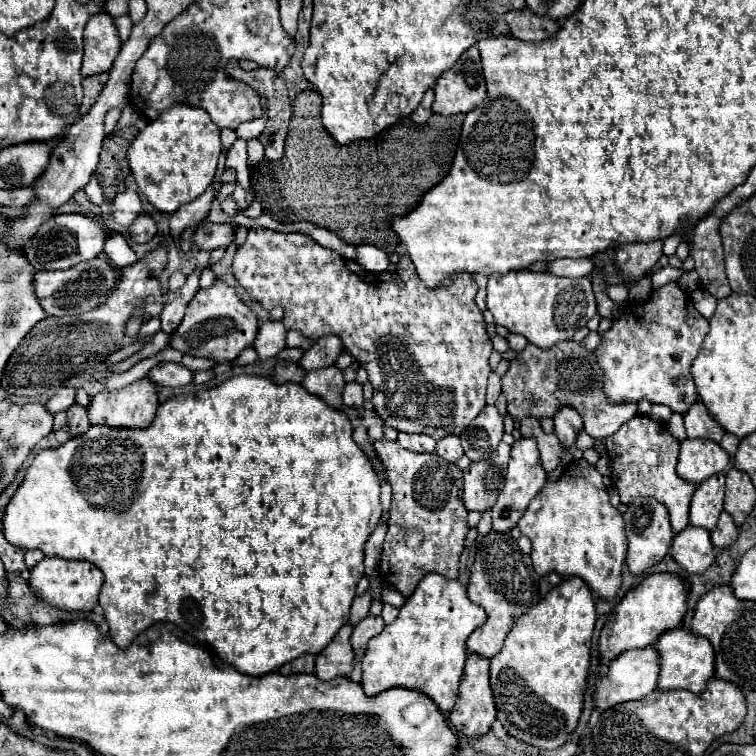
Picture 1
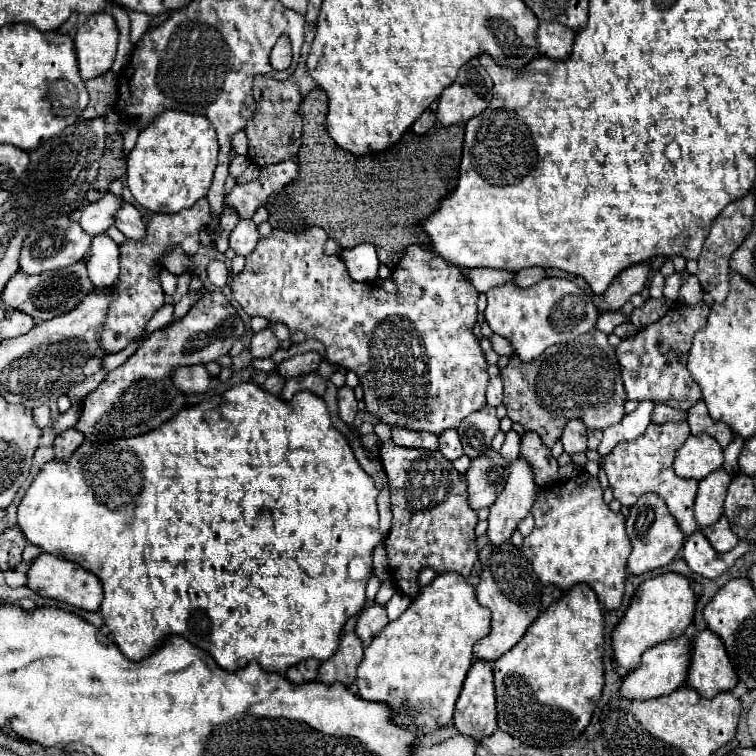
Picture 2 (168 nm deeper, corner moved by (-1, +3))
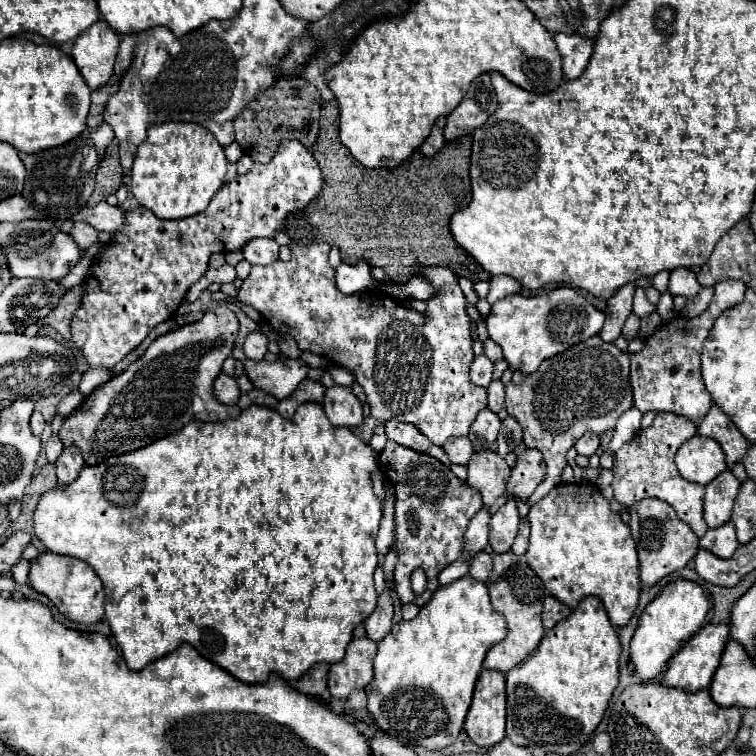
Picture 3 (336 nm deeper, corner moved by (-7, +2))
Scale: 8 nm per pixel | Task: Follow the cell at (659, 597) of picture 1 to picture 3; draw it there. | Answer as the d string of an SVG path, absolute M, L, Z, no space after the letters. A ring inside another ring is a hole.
M677 578L669 582L661 592L647 604L643 614L639 616L637 630L631 638L631 664L635 666L635 674L643 680L655 680L667 668L669 658L687 642L705 622L709 614L709 600L703 588L697 582Z

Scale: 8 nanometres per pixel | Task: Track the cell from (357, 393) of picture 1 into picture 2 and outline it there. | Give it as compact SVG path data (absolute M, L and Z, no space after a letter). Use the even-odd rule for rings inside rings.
M341 387L337 391L337 403L339 403L339 417L347 423L347 425L353 425L353 419L357 415L357 399L353 395L353 389L349 387Z

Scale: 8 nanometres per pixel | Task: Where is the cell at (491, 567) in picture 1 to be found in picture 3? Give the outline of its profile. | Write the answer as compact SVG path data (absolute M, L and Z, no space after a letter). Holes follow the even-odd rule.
M515 562L513 566L507 568L503 576L499 576L489 586L489 596L491 596L493 610L503 614L507 620L507 636L499 644L491 646L483 664L489 670L507 672L519 662L523 662L523 658L527 658L537 648L537 644L545 634L545 628L541 624L541 610L543 610L543 600L547 596L547 590L539 580L539 576L525 562Z

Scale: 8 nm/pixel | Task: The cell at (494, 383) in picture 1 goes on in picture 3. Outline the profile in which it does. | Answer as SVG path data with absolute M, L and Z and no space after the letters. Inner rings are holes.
M493 380L487 386L487 392L489 392L489 404L487 404L487 408L499 412L503 408L503 402L505 402L505 386L503 386L503 382L501 380Z

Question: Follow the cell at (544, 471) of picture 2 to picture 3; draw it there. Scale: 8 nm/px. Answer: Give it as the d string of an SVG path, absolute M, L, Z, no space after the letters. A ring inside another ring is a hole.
M527 448L517 456L517 464L513 466L511 478L507 482L507 492L517 498L529 498L529 494L543 482L547 476L547 464L543 462L543 454L539 450Z

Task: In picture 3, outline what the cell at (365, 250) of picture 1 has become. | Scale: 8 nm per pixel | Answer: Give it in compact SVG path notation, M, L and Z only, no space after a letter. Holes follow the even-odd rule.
M359 260L357 264L339 264L335 268L335 280L337 288L343 294L355 294L355 292L365 292L367 288L375 288L379 282L371 276L371 266L365 260Z

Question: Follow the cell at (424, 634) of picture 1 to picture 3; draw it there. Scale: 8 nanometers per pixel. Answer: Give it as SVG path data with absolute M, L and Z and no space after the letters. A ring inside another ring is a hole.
M463 576L447 586L439 586L439 590L431 596L431 602L427 602L413 620L401 620L379 642L379 650L373 660L373 680L365 686L369 714L373 714L383 732L407 746L439 750L453 744L465 722L477 676L483 670L483 658L493 644L505 638L505 634L505 618L493 612L489 592L483 582Z

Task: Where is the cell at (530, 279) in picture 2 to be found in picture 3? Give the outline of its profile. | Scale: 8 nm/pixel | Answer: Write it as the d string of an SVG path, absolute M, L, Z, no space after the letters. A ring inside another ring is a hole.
M495 276L491 280L487 300L489 300L489 304L493 304L493 302L497 302L497 300L509 296L509 294L517 294L517 292L521 292L521 284L515 278L511 278L511 276Z

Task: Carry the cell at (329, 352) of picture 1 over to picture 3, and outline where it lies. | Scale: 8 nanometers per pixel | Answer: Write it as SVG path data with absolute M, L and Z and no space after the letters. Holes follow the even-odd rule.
M281 358L275 362L245 360L243 366L255 388L265 390L279 400L293 394L295 386L299 386L299 382L309 374L309 366L301 358Z

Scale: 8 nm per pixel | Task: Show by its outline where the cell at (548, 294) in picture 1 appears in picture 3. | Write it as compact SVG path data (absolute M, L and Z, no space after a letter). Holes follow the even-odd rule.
M559 286L539 296L513 294L501 298L491 306L491 314L487 316L487 330L489 338L503 348L503 358L509 362L511 370L533 374L545 358L551 358L569 346L595 336L603 322L605 314L589 304L589 300L579 290Z

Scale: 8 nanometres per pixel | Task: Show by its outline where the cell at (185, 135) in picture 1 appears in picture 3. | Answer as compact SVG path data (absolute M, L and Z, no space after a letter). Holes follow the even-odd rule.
M177 122L175 128L169 124L167 126L159 124L149 130L147 140L139 146L135 154L135 162L131 168L131 192L143 208L151 210L159 218L167 220L187 218L203 212L209 206L213 194L223 186L225 172L227 172L227 158L223 154L223 148L209 130L205 130L199 124L187 124L187 122Z

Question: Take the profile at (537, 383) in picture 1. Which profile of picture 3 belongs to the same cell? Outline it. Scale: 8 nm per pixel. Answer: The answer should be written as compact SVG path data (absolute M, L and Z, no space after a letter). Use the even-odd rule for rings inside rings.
M593 336L569 350L547 358L535 374L513 372L513 378L505 386L505 408L523 428L523 440L529 448L543 452L547 462L547 478L525 500L529 506L543 500L549 490L559 484L561 472L567 464L567 450L587 432L603 434L613 430L619 416L633 406L633 394L629 384L629 354L621 352L615 344L603 342Z

